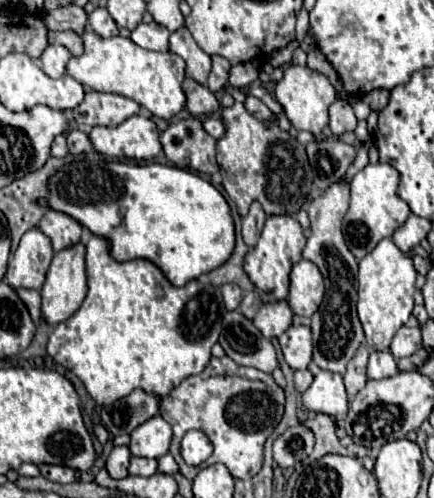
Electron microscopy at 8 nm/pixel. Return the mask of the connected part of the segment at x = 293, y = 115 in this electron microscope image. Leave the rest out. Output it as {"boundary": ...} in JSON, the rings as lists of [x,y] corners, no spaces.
{"boundary":[[[291,66],[291,68],[287,68],[283,80],[279,80],[275,84],[273,94],[275,94],[275,100],[283,106],[283,112],[285,112],[285,116],[291,122],[293,128],[297,128],[299,132],[307,130],[307,132],[311,132],[315,136],[319,136],[323,132],[323,128],[327,126],[327,122],[329,122],[327,110],[337,100],[337,92],[331,86],[331,82],[323,74],[313,72],[307,66]]]}

